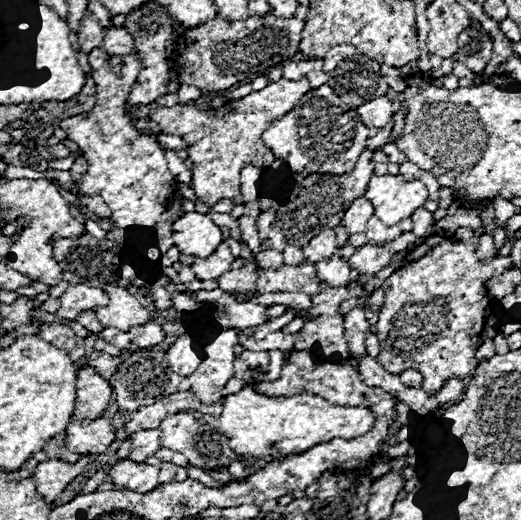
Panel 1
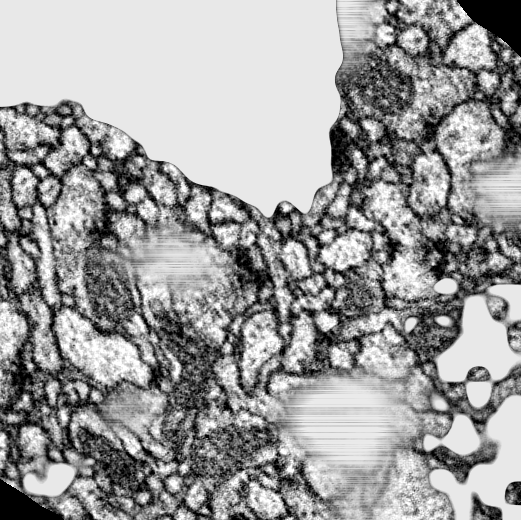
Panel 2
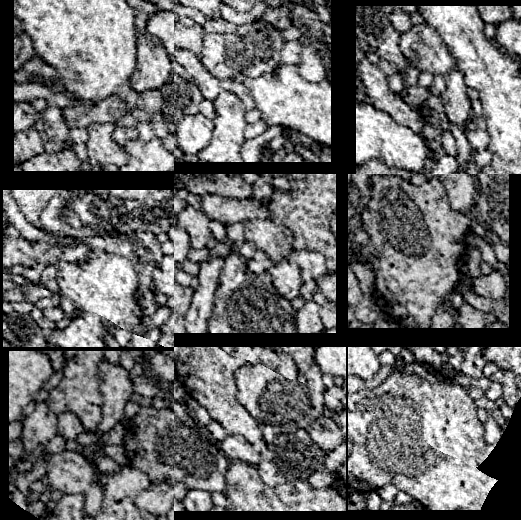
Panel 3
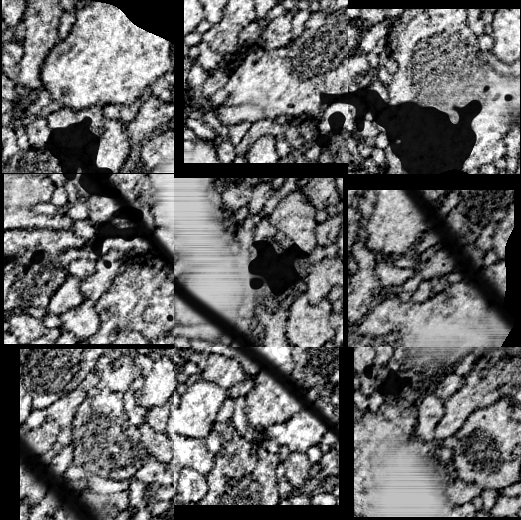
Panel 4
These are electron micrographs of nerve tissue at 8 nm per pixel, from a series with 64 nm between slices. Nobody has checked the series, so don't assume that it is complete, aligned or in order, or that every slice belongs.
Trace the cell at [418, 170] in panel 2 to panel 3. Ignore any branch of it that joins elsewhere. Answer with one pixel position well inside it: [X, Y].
[116, 387]

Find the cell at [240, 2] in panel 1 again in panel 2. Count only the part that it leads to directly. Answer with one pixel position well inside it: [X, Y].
[413, 40]

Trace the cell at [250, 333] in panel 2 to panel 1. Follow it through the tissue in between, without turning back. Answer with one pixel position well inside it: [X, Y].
[208, 384]

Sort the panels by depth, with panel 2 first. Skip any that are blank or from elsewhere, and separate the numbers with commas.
2, 4, 3, 1

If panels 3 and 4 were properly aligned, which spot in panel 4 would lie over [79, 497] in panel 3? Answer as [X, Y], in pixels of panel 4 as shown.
[183, 410]

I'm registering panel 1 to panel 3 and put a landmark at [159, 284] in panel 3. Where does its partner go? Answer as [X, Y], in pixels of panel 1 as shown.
[179, 216]

